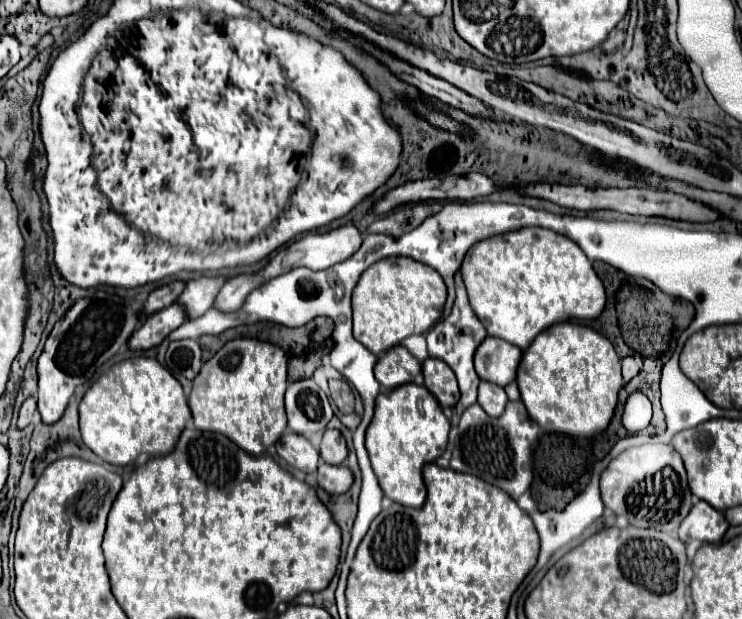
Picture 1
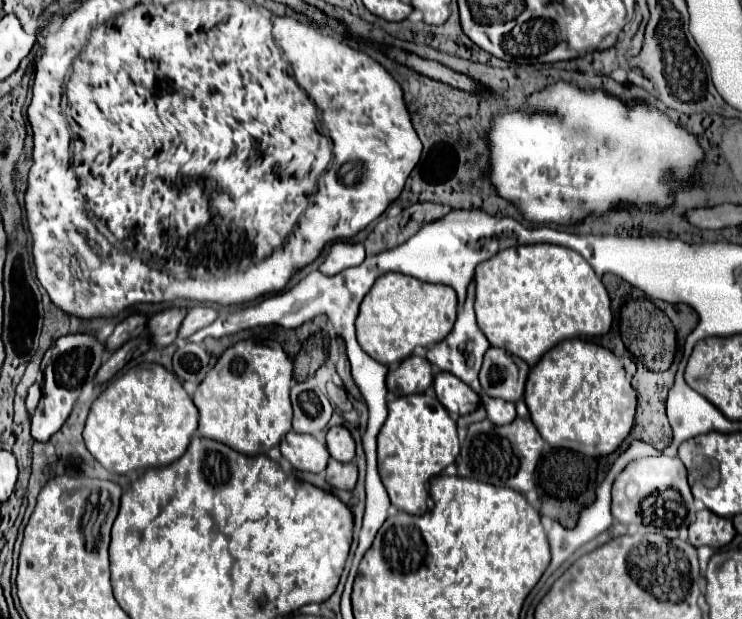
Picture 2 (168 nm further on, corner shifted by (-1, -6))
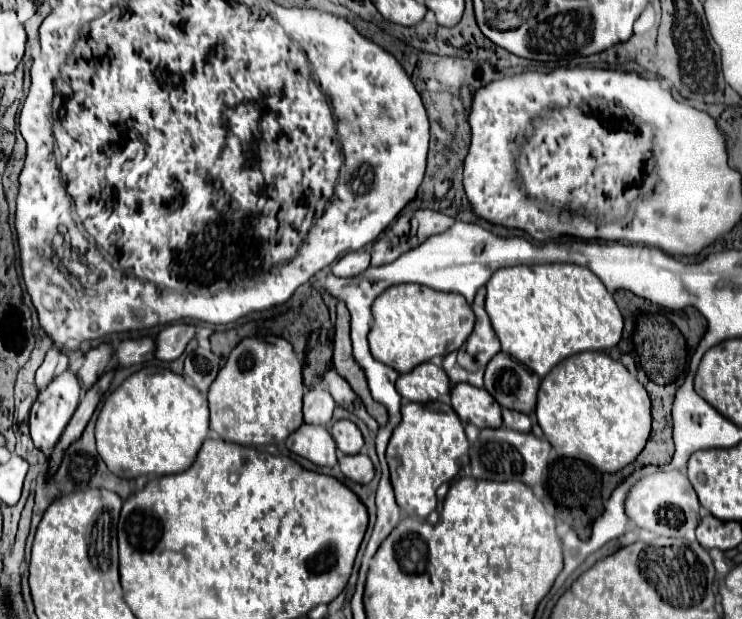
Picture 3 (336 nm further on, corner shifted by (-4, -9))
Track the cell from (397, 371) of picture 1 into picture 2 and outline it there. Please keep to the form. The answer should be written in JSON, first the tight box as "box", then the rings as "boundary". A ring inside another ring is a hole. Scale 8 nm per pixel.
{"box":[386,355,434,395],"boundary":[[[410,355],[404,359],[396,369],[388,373],[386,385],[388,391],[400,393],[400,395],[412,395],[412,393],[424,393],[434,381],[432,365],[428,359]]]}

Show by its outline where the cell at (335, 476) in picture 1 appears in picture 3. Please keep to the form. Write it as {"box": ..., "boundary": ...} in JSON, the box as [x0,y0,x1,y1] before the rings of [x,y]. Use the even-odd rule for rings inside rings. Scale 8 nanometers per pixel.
{"box":[337,454,373,484],"boundary":[[[337,454],[337,456],[339,456],[339,466],[345,478],[357,484],[367,484],[373,478],[373,464],[365,454],[357,454],[357,456]]]}

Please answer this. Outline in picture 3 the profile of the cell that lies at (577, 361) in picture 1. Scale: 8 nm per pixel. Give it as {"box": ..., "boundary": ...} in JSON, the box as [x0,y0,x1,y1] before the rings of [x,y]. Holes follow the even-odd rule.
{"box":[535,352,651,472],"boundary":[[[579,352],[561,360],[541,380],[535,414],[545,438],[559,456],[589,462],[601,472],[619,472],[633,462],[651,432],[651,402],[647,390],[627,372],[621,361],[614,360],[605,352]]]}

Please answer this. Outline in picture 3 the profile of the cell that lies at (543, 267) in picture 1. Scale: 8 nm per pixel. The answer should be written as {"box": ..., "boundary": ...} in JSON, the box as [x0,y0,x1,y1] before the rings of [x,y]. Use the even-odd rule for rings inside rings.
{"box":[485,264,623,378],"boundary":[[[519,264],[495,270],[487,282],[485,312],[501,342],[501,350],[523,362],[543,378],[557,362],[585,350],[605,350],[621,340],[623,316],[605,284],[585,266],[577,264]]]}

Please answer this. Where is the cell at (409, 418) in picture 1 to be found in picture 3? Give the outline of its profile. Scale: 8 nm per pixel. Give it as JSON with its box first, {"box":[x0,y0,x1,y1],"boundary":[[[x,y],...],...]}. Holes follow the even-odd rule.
{"box":[387,402,467,518],"boundary":[[[407,402],[401,408],[401,422],[393,430],[387,446],[387,464],[391,472],[391,484],[395,500],[407,516],[427,518],[437,508],[437,488],[449,482],[463,464],[467,464],[467,436],[463,432],[459,416],[449,408],[447,412],[429,410],[425,404]]]}

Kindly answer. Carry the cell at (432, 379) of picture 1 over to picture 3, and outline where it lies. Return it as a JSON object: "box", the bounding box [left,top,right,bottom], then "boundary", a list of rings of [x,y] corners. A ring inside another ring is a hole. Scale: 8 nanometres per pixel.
{"box":[451,382,503,428],"boundary":[[[463,382],[455,384],[451,388],[451,406],[463,422],[475,424],[477,428],[497,428],[503,424],[501,406],[485,388]]]}

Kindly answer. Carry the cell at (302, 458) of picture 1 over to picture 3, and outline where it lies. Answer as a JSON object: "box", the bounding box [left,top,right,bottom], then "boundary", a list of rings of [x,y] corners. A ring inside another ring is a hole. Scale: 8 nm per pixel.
{"box":[287,424,337,466],"boundary":[[[303,424],[299,432],[287,438],[287,450],[313,462],[315,466],[329,466],[337,464],[337,446],[331,434],[323,426],[307,426]]]}

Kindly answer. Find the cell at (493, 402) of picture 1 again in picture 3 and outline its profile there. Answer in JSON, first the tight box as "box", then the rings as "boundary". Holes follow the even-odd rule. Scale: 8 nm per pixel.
{"box":[501,408,531,432],"boundary":[[[503,408],[501,414],[503,414],[503,424],[507,428],[519,430],[519,432],[529,432],[531,430],[531,420],[529,420],[527,414],[515,412],[515,410],[509,410],[509,408]]]}

